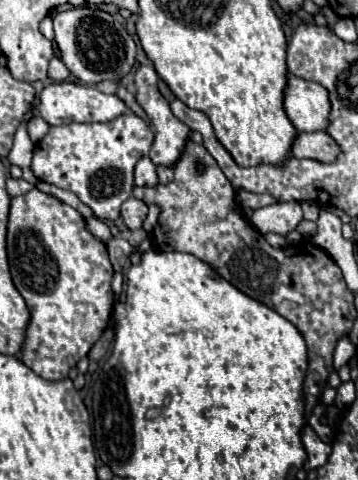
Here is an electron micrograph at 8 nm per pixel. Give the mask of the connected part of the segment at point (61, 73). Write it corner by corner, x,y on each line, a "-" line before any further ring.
57,56
51,58
51,64
49,64
49,78
55,80
55,82
63,82
63,80
69,78
67,66
65,66

